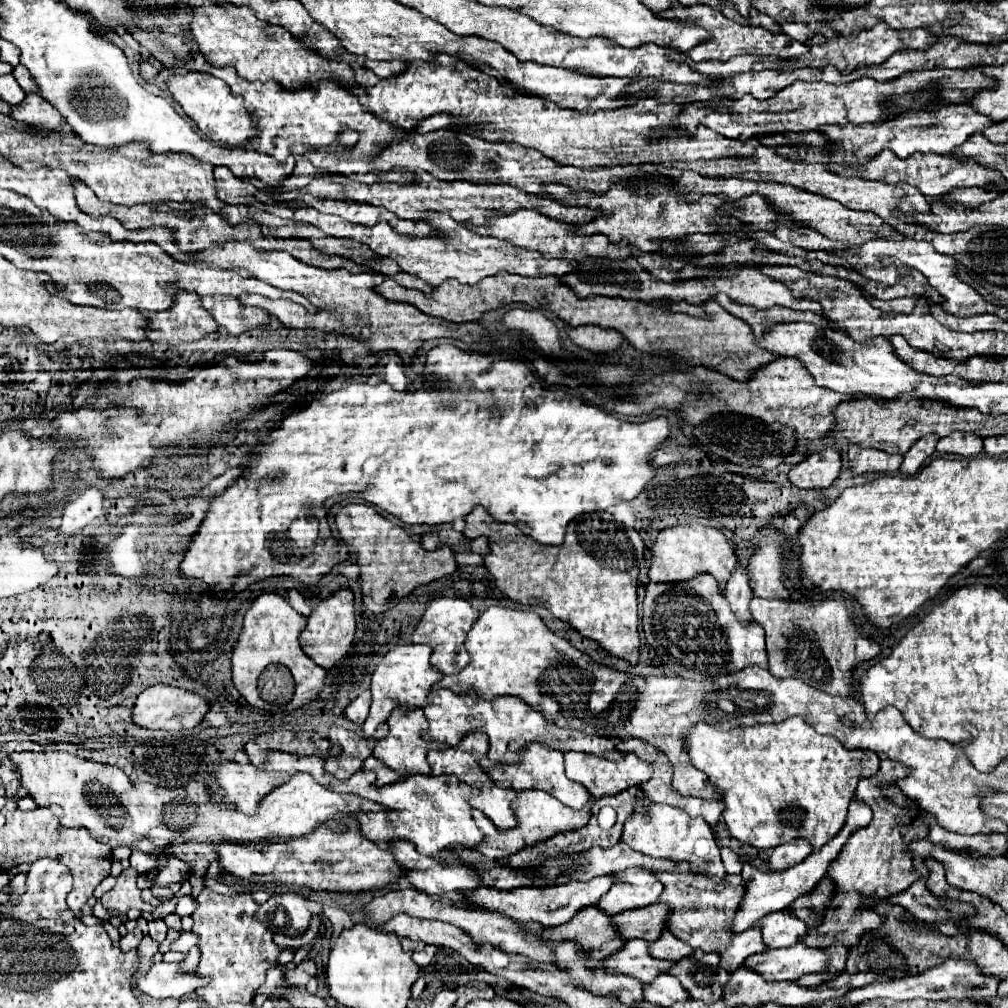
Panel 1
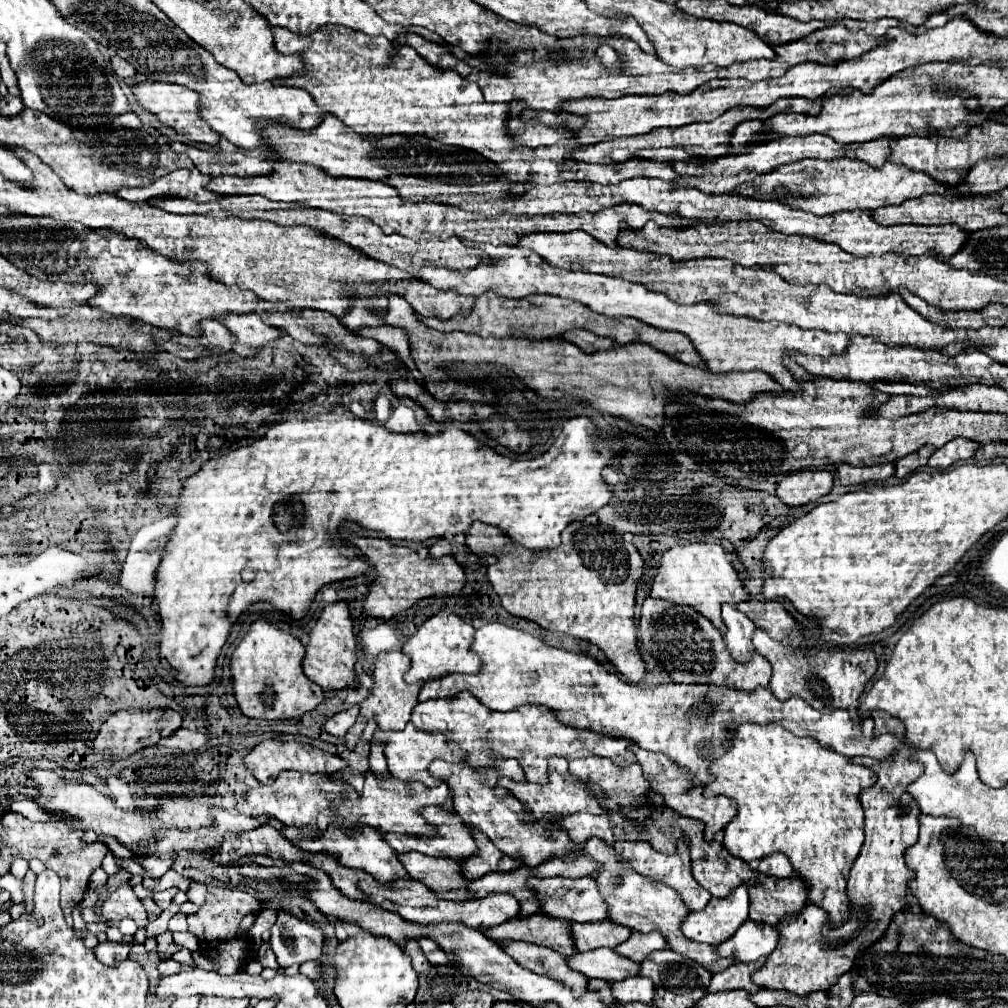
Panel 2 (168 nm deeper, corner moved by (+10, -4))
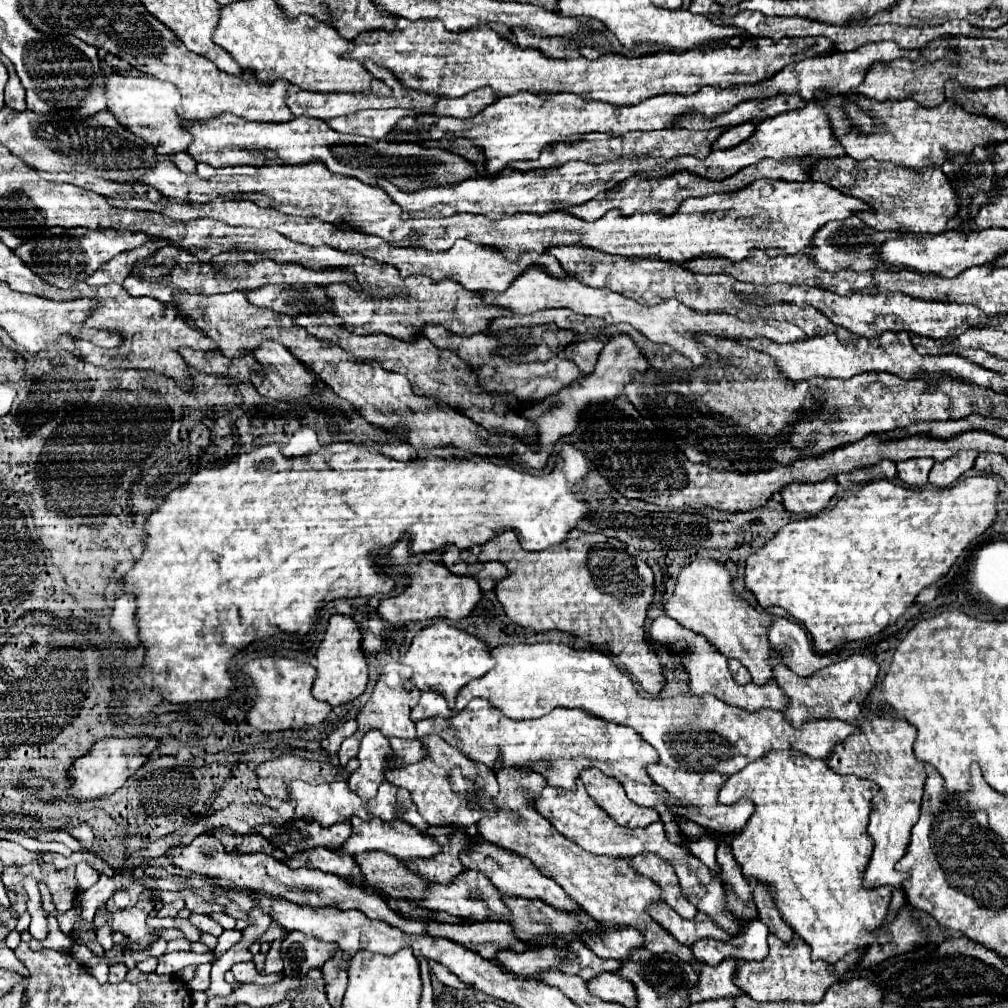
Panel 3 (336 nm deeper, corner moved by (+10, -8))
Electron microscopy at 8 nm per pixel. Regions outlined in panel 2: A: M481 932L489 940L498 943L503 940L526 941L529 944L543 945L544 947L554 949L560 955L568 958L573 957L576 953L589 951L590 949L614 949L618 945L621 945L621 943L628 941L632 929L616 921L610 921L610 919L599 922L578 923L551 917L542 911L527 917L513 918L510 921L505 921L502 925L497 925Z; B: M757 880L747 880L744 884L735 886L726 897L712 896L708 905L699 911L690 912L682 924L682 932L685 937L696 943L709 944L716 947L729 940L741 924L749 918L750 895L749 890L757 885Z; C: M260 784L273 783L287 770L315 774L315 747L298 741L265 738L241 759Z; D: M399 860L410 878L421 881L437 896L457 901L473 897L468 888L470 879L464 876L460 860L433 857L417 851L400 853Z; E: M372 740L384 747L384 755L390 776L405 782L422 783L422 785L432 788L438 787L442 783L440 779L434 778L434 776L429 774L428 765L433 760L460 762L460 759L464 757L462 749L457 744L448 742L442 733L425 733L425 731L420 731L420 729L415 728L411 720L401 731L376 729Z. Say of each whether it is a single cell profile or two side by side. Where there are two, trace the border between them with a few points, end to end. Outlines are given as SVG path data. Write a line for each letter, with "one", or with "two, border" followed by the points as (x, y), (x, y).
A: two, border (571, 922), (574, 946), (579, 952)
B: one
C: one
D: one
E: one

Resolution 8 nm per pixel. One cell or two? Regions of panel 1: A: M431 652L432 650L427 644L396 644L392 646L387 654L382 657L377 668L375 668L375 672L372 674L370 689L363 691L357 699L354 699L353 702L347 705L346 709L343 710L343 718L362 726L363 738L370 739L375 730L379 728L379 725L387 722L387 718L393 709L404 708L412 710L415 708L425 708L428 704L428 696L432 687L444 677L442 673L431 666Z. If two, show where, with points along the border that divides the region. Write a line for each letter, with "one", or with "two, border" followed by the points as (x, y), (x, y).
A: two, border (370, 689), (371, 700), (362, 726)

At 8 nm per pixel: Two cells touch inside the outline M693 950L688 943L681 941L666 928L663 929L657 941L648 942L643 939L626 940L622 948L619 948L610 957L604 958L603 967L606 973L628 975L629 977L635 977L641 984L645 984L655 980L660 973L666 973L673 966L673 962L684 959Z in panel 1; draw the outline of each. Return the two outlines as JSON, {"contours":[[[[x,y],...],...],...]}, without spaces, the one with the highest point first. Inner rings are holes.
{"contours":[[[[667,928],[663,929],[657,941],[648,942],[648,952],[651,954],[651,957],[671,962],[684,959],[690,955],[693,950],[688,943],[681,941],[681,939],[677,938],[677,936]]],[[[643,939],[626,940],[622,948],[604,958],[606,973],[635,977],[641,984],[651,982],[660,973],[666,973],[673,962],[655,959],[648,952],[648,941]]]]}

